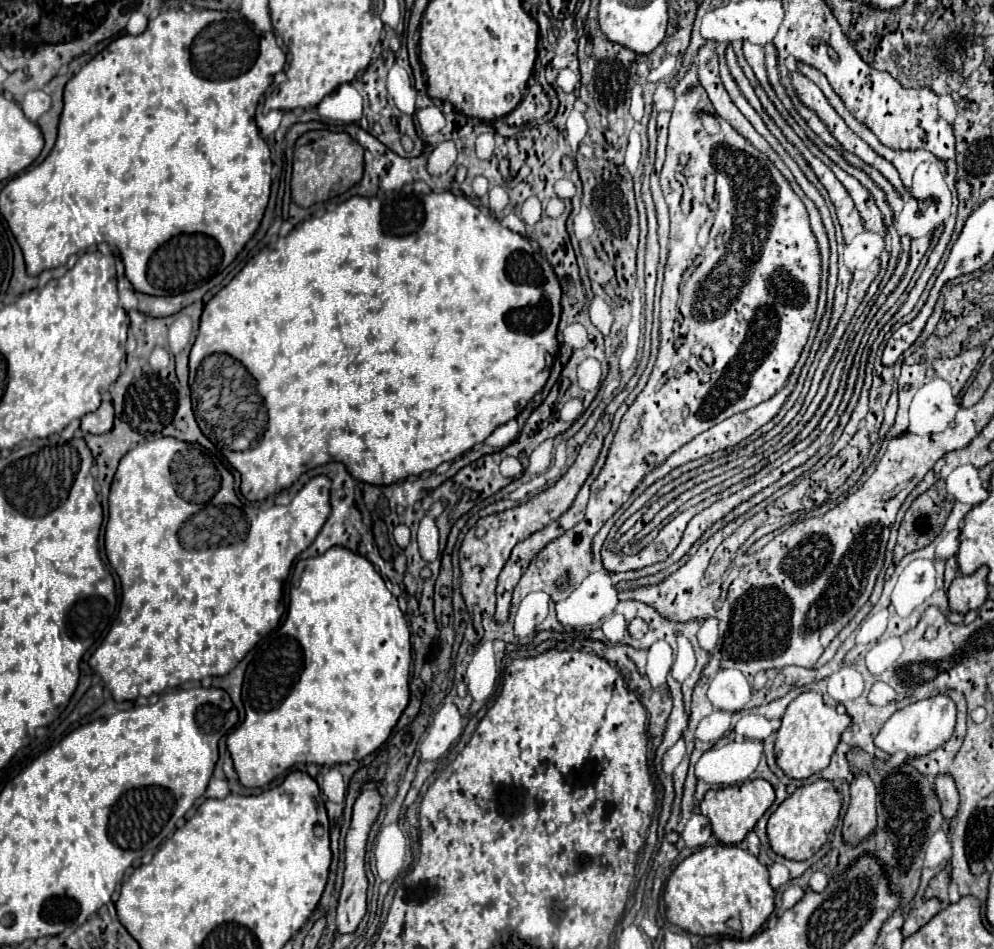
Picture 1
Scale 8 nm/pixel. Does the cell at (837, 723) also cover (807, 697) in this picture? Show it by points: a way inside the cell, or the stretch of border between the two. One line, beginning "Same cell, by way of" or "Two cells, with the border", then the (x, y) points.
Same cell, by way of (819, 710)

